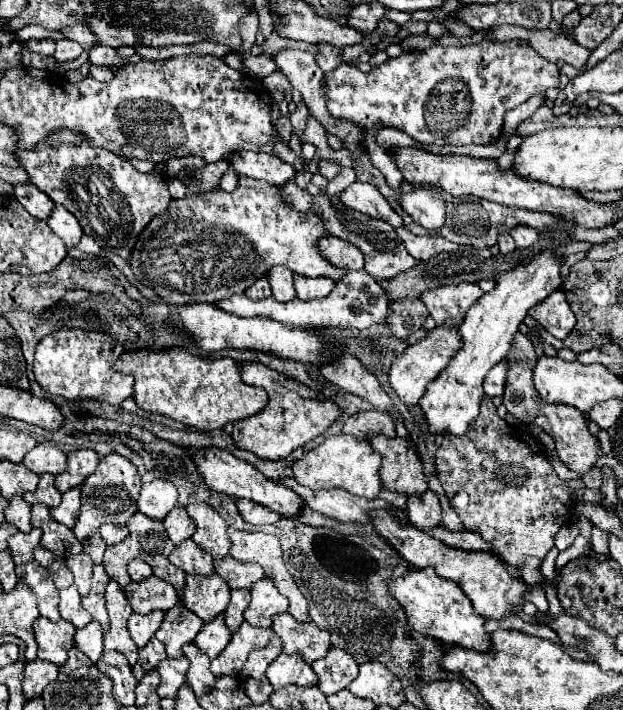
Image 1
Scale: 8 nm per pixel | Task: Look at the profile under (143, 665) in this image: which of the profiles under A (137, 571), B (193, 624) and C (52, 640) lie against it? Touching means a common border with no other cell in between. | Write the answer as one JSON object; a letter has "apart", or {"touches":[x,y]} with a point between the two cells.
{"A":"apart","B":{"touches":[164,645]},"C":"apart"}

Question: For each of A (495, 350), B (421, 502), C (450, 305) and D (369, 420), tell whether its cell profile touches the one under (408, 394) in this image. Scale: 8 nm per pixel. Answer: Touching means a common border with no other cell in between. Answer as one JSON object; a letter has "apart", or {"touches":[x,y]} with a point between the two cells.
{"A":{"touches":[444,369]},"B":"apart","C":{"touches":[446,327]},"D":"apart"}

